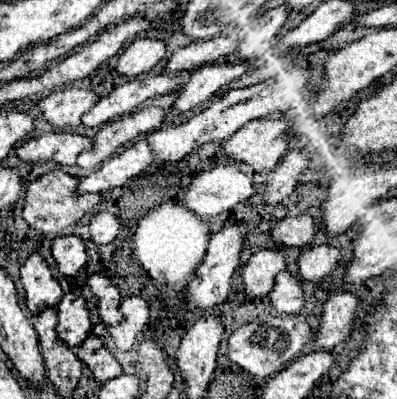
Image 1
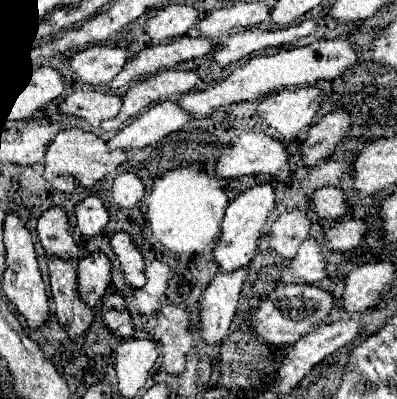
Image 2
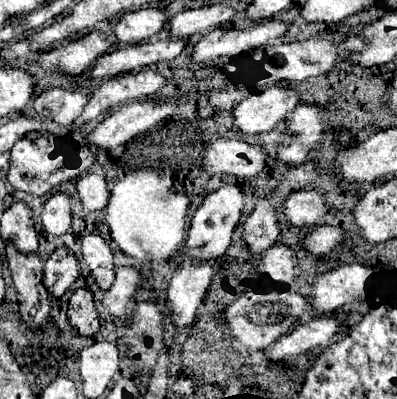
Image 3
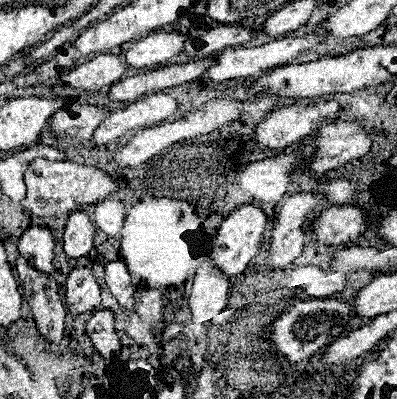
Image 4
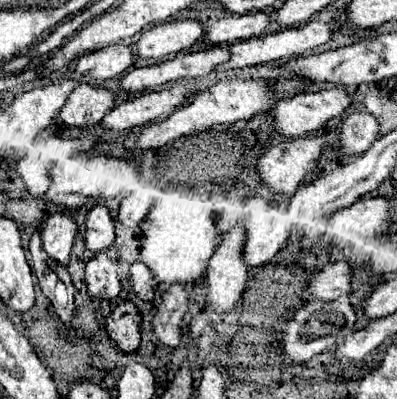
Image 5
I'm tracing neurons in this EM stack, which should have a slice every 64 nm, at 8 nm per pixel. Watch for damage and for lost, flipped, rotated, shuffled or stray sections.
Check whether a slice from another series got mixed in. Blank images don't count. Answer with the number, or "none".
none

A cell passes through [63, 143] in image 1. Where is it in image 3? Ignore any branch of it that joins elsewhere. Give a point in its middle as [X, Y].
[58, 104]

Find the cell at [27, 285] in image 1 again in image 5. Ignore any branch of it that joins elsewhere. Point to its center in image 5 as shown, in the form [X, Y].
[58, 234]

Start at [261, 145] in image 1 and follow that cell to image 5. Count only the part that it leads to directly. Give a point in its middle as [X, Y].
[303, 114]

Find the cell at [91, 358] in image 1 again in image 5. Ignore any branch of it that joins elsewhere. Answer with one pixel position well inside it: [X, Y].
[123, 325]

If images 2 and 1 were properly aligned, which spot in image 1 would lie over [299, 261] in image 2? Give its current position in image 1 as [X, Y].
[285, 290]

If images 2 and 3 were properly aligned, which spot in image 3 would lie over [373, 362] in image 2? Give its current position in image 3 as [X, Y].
[333, 368]

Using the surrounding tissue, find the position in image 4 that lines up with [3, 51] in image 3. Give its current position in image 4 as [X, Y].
[10, 82]

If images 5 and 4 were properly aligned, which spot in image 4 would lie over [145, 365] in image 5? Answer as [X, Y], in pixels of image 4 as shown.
[148, 360]

